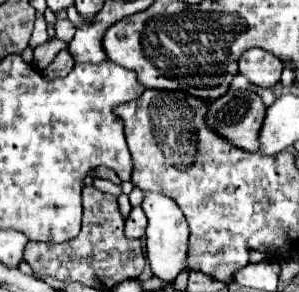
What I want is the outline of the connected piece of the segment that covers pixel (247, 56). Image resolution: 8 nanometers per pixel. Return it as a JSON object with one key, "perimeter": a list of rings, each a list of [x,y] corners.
{"perimeter":[[[251,48],[243,52],[239,60],[239,72],[261,88],[273,88],[279,82],[281,70],[283,62],[275,54],[261,48]]]}

